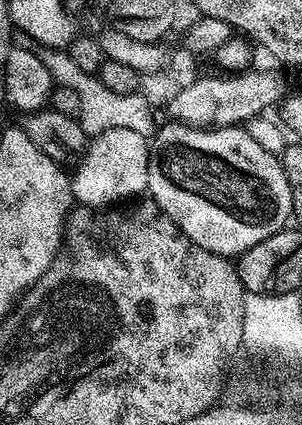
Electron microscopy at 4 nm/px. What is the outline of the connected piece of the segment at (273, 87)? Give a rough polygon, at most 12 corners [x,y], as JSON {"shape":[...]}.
{"shape":[[276,72],[201,75],[166,106],[190,128],[243,125],[285,99]]}

